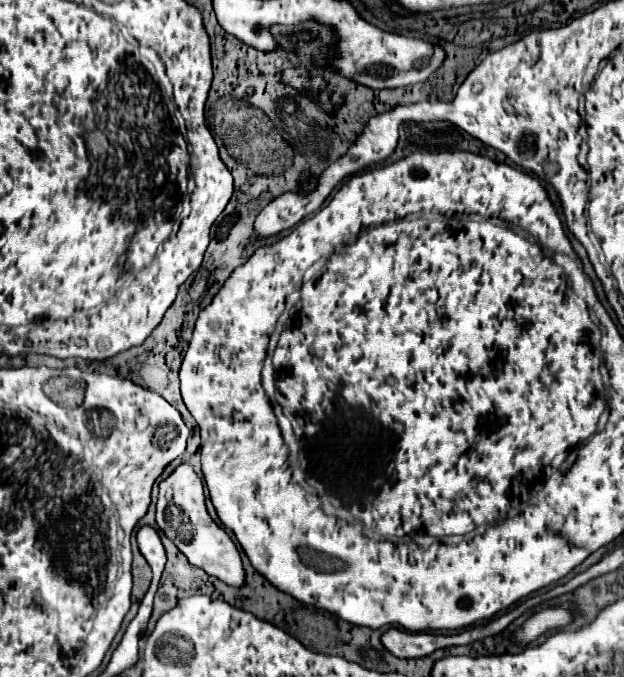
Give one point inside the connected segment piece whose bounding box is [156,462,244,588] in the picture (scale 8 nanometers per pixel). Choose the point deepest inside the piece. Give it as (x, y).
(182, 516)

